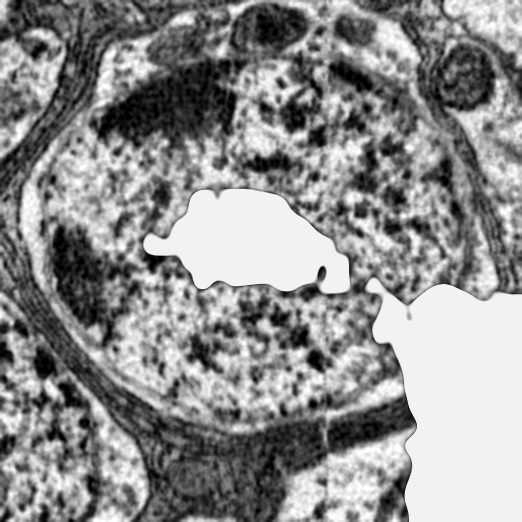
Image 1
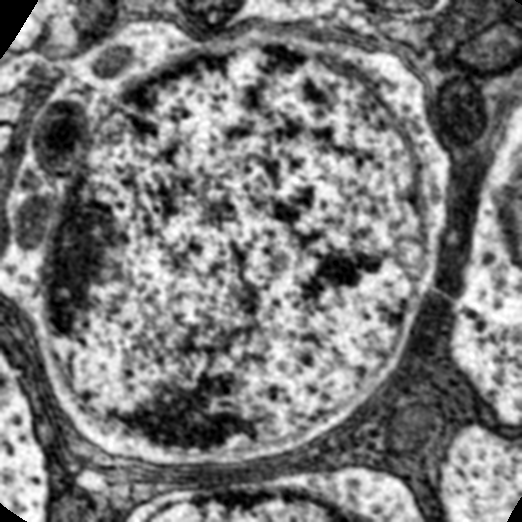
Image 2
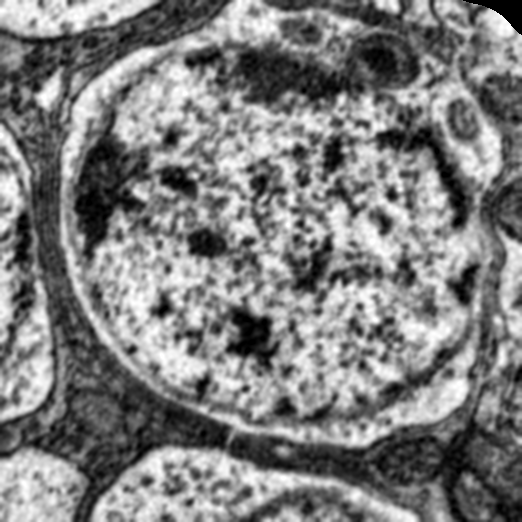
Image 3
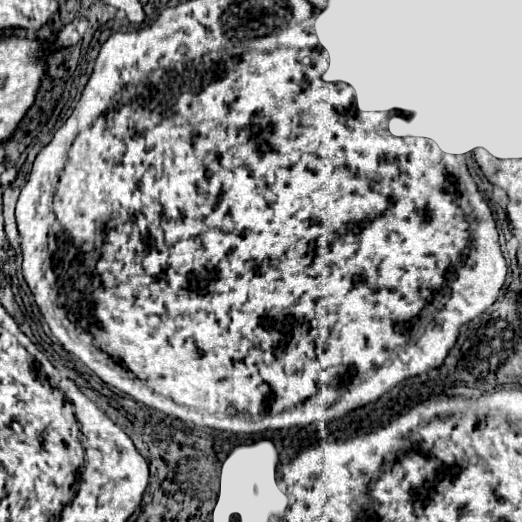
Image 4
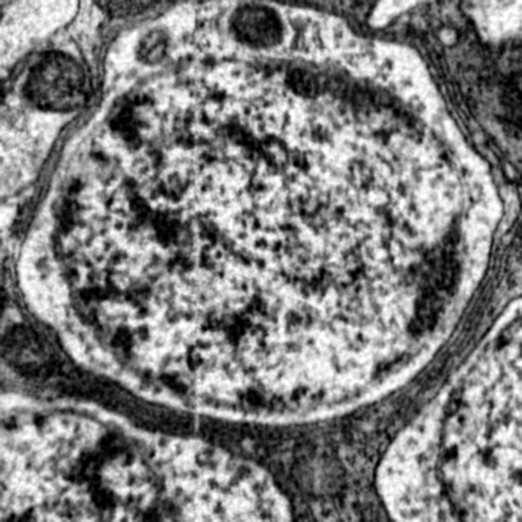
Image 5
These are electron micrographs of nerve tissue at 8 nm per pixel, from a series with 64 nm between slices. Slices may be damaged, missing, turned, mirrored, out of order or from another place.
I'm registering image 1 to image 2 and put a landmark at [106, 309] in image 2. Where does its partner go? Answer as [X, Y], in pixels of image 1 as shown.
[144, 156]

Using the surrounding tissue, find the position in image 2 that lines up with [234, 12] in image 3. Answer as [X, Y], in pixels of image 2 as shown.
[13, 289]

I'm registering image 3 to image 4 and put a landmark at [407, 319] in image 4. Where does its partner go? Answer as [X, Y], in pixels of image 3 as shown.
[357, 395]

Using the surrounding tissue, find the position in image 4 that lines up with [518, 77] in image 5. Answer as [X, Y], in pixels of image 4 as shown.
[8, 76]

